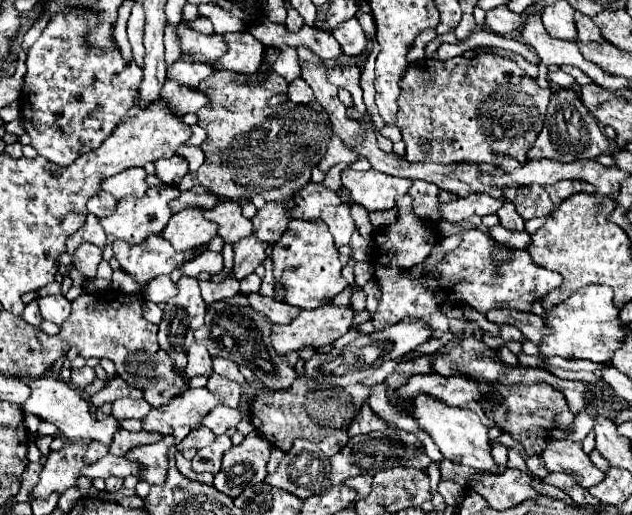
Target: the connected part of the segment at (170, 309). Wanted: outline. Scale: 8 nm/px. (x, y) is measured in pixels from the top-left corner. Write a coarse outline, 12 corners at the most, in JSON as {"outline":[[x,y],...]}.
{"outline":[[181,278],[157,338],[185,374],[185,350],[207,308],[197,278]]}

